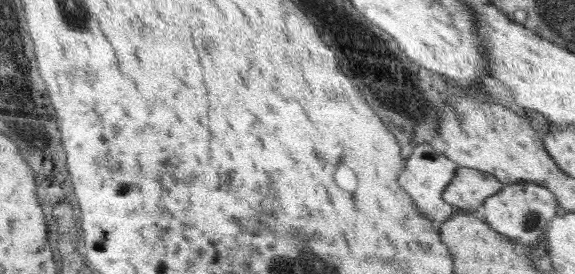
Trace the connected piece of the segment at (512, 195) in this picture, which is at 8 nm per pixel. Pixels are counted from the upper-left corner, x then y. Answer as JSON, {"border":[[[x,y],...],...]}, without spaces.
{"border":[[[519,181],[504,185],[502,189],[483,202],[484,220],[491,229],[510,241],[522,243],[532,249],[537,237],[546,233],[551,220],[557,215],[557,198],[547,187],[535,182]]]}

